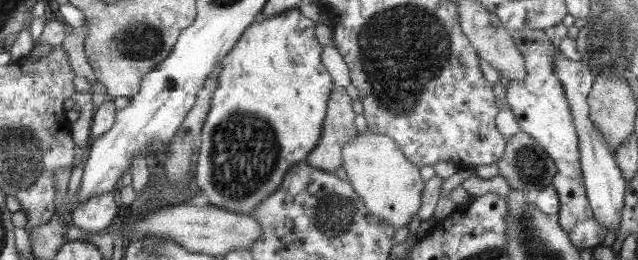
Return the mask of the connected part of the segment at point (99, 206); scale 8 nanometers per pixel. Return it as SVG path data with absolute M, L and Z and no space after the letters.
M109 192L92 196L84 203L77 204L68 214L68 218L71 224L77 226L77 228L95 234L105 230L113 222L115 214L117 214L115 196Z

